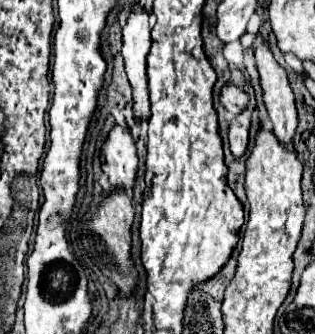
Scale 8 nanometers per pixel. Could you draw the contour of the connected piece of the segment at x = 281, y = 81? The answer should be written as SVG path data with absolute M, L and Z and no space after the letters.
M264 41L256 45L256 63L264 89L264 105L268 109L270 121L274 123L274 135L284 147L292 149L294 133L298 129L298 111L286 71L274 61L268 43Z

